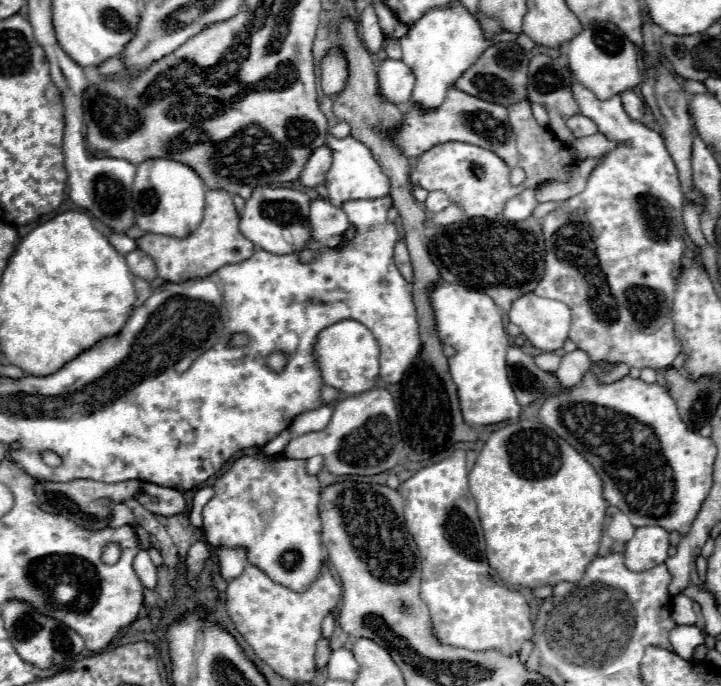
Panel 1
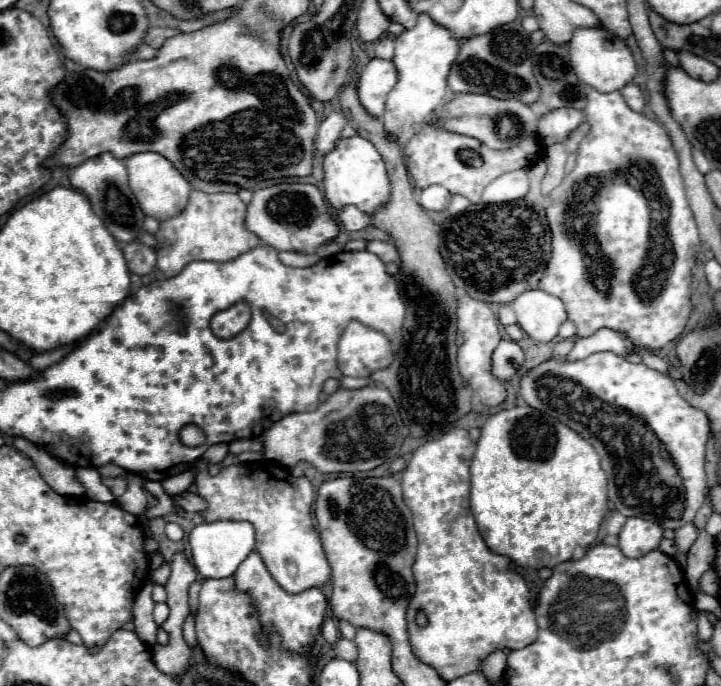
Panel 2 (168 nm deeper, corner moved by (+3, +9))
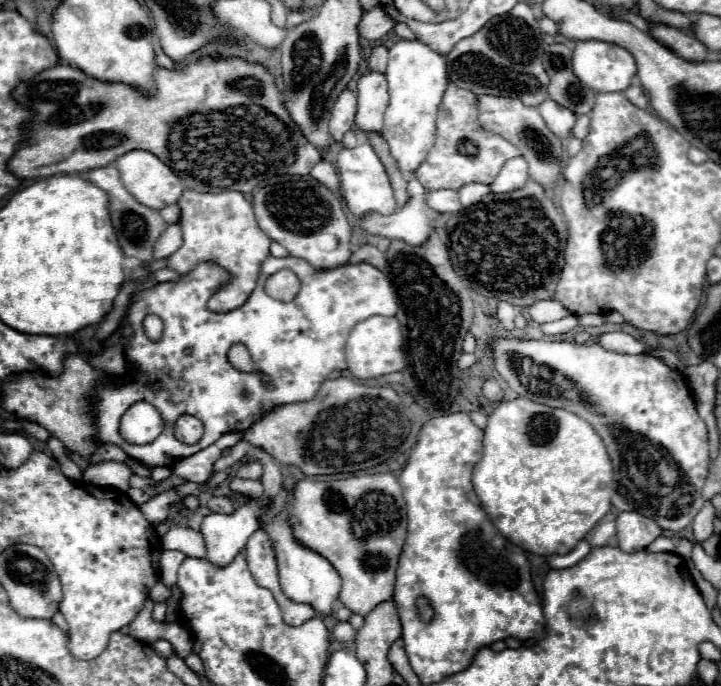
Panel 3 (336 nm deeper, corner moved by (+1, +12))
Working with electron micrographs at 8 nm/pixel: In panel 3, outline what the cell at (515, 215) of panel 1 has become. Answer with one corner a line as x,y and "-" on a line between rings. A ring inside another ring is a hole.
517,156
517,158
511,158
511,160
505,162
503,170
499,172
499,176
493,180
493,184
489,188
495,194
513,192
513,190
523,188
527,184
527,180
529,180
527,162
525,162
523,156

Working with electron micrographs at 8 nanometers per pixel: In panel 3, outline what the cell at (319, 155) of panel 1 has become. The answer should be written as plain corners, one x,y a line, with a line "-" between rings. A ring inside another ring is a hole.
343,90
331,110
331,120
329,120
329,134
335,142
343,140
343,134
353,128
355,122
355,112
357,112
357,96
351,90

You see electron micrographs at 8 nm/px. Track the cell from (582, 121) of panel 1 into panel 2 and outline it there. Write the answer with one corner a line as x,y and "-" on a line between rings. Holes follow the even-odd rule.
561,109
561,111
549,111
547,115
543,115
539,119
539,135
541,141
545,145
553,145
553,143
561,143
569,137
571,131
575,131
579,127
579,123
583,121
583,113
581,111
573,111
569,109

